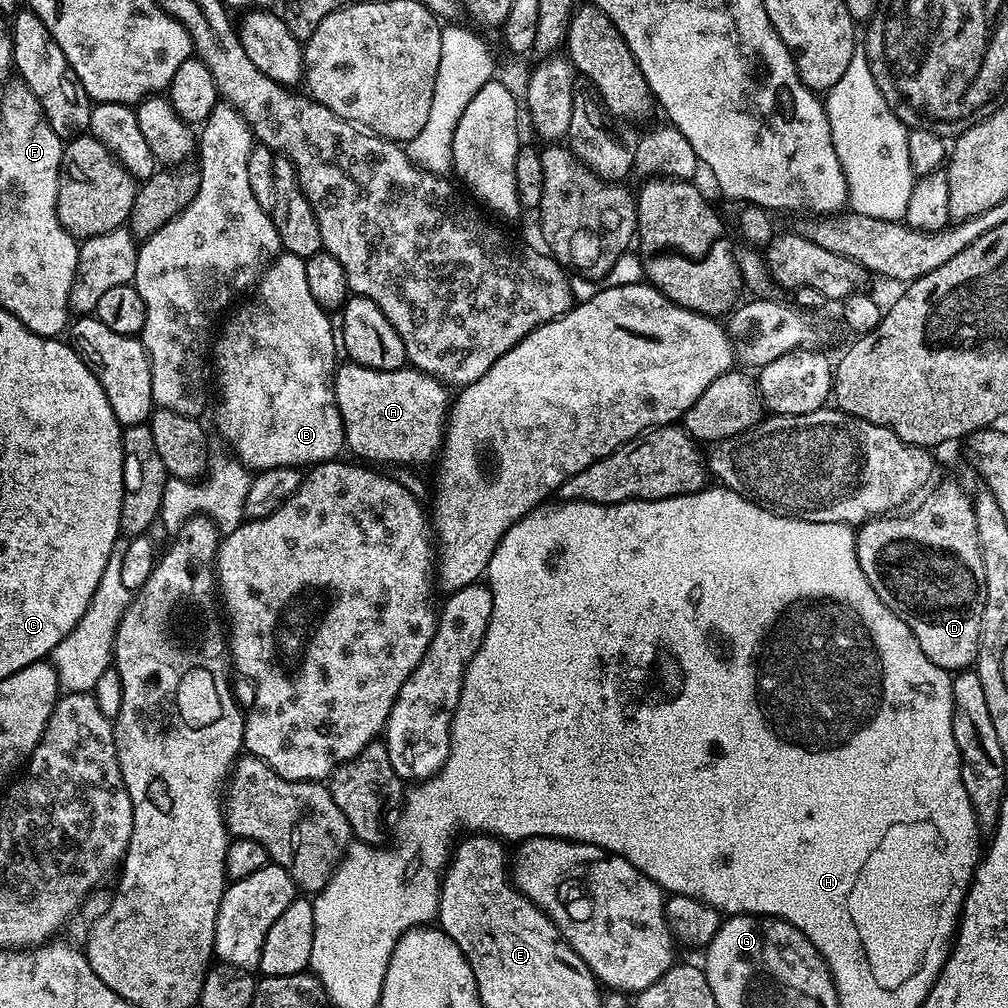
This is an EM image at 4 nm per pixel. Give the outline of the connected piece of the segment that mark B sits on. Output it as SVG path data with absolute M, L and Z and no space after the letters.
M286 251L264 269L264 275L258 281L260 297L253 304L244 304L228 320L228 325L220 332L220 341L214 344L214 368L220 371L220 432L232 443L231 451L235 453L241 464L249 470L263 470L290 466L291 468L307 469L309 466L323 464L325 460L335 460L345 447L344 427L338 414L338 406L332 389L332 378L338 367L338 350L334 346L332 333L332 316L318 302L314 302L314 294L310 294L310 285L306 283L305 257L295 256Z

